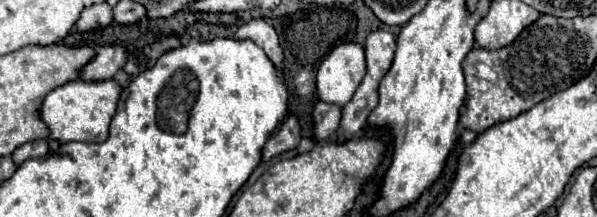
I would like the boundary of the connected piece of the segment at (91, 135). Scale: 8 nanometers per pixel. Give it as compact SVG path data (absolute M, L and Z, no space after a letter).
M114 79L100 83L70 81L46 95L46 99L40 105L40 119L46 125L50 139L58 143L70 143L70 141L102 143L108 139L108 127L116 113L118 97L120 97L120 87Z

